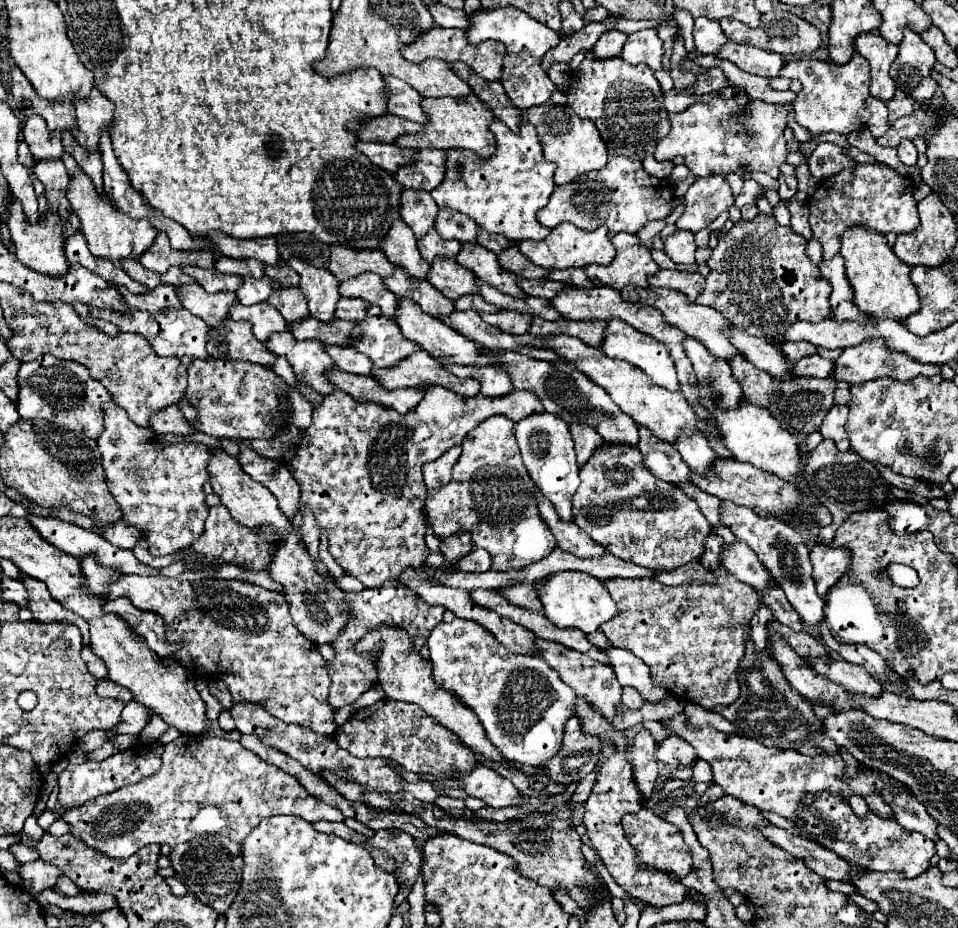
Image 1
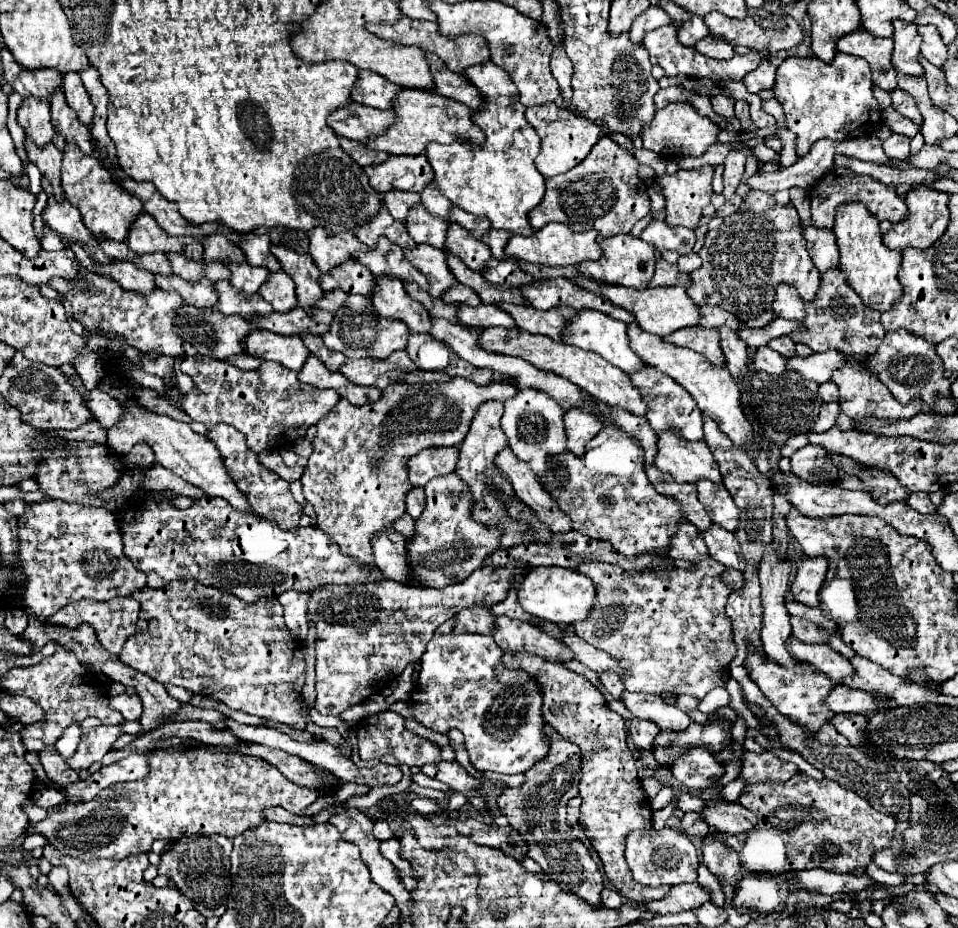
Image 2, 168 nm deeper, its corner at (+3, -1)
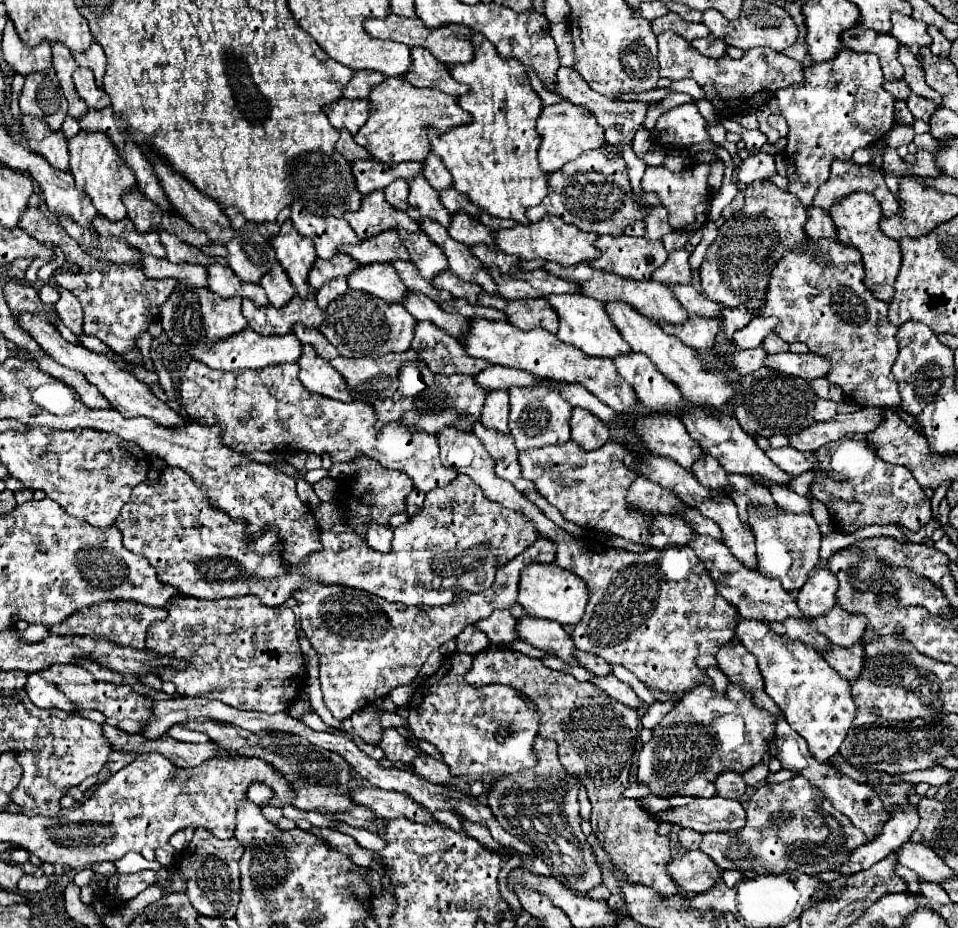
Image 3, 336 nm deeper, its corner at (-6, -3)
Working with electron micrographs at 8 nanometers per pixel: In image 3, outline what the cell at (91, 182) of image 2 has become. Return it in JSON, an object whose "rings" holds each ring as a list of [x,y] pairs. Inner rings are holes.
{"rings":[[[80,131],[72,139],[68,139],[70,149],[70,173],[74,175],[74,183],[82,189],[94,203],[96,211],[108,221],[120,221],[126,217],[126,209],[122,203],[122,195],[136,189],[136,177],[130,169],[120,165],[120,157],[116,157],[116,149],[104,133],[88,133]]]}

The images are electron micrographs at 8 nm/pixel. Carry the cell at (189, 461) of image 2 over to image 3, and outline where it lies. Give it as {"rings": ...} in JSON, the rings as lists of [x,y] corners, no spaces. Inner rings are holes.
{"rings":[[[22,313],[20,319],[18,319],[18,325],[20,325],[22,329],[26,329],[26,331],[32,335],[32,339],[34,339],[54,361],[58,361],[60,365],[64,365],[64,367],[68,367],[68,369],[76,369],[76,371],[84,373],[86,379],[88,379],[92,385],[96,385],[96,387],[100,389],[100,393],[110,401],[110,405],[112,405],[116,411],[120,411],[124,417],[138,417],[138,415],[142,415],[142,417],[150,417],[156,425],[162,425],[162,427],[166,427],[166,429],[180,429],[180,427],[184,427],[186,421],[184,421],[184,417],[182,417],[180,413],[176,413],[176,411],[170,409],[164,401],[160,401],[160,399],[150,391],[148,385],[136,381],[128,371],[118,369],[106,355],[100,355],[100,353],[94,353],[94,351],[90,351],[90,349],[86,349],[86,347],[72,345],[72,343],[64,341],[62,335],[58,333],[58,329],[56,329],[54,325],[46,323],[46,321],[40,319],[40,317],[34,317],[34,315],[30,315],[30,313]]]}

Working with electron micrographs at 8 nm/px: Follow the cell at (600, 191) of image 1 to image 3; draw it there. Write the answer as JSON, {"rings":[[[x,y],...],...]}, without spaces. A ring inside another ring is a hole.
{"rings":[[[604,145],[600,149],[594,149],[592,153],[584,153],[584,157],[578,157],[576,161],[572,161],[572,165],[564,165],[560,173],[552,173],[548,179],[548,197],[544,197],[538,207],[530,207],[526,217],[532,223],[538,223],[546,215],[556,215],[582,231],[594,231],[600,235],[622,235],[630,223],[646,217],[654,207],[634,201],[624,159],[608,157],[610,151],[612,145]]]}

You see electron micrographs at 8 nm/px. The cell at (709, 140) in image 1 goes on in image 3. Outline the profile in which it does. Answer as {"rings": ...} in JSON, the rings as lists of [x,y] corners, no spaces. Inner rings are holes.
{"rings":[[[680,105],[658,117],[656,127],[652,129],[652,141],[666,149],[692,147],[696,143],[710,141],[708,123],[698,113],[696,105]]]}

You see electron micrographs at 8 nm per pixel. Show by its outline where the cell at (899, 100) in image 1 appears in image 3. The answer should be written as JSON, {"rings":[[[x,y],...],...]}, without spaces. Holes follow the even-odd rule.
{"rings":[[[914,93],[906,99],[906,105],[908,105],[910,113],[912,113],[916,119],[922,119],[922,121],[926,121],[926,123],[930,121],[930,117],[932,117],[934,111],[936,111],[936,107],[934,107],[932,101],[926,101],[926,99],[922,99],[922,97],[914,95]]]}

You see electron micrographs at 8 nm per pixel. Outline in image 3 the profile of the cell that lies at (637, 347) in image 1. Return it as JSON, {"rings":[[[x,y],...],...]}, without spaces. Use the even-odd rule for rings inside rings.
{"rings":[[[558,295],[558,297],[548,297],[552,307],[556,309],[560,317],[560,327],[556,337],[568,345],[578,347],[586,355],[592,357],[618,357],[618,355],[630,355],[630,345],[624,341],[616,325],[606,313],[606,305],[598,299],[590,299],[586,295]]]}

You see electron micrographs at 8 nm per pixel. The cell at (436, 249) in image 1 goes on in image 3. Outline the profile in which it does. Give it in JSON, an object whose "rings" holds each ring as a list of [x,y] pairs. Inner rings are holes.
{"rings":[[[416,177],[416,181],[408,181],[408,185],[410,185],[408,215],[414,221],[422,221],[424,217],[428,217],[448,229],[452,223],[452,217],[440,203],[440,197],[436,197],[436,191],[428,185],[428,181],[424,177]]]}

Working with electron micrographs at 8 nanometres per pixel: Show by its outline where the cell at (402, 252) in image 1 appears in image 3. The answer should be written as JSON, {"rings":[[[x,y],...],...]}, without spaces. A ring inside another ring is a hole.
{"rings":[[[384,191],[366,195],[360,213],[352,213],[352,217],[346,217],[346,221],[352,225],[360,239],[370,239],[386,229],[406,229],[408,233],[420,231],[420,225],[416,225],[416,221],[388,205]]]}

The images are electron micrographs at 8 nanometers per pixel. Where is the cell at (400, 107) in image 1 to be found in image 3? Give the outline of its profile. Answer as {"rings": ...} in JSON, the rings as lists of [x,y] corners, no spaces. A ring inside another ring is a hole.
{"rings":[[[356,71],[352,81],[348,83],[344,97],[346,99],[370,99],[370,91],[384,83],[386,77],[382,73],[372,73],[372,71]]]}

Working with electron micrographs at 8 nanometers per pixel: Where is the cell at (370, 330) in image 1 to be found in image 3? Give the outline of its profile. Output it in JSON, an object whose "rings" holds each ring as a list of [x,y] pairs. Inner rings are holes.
{"rings":[[[348,289],[344,297],[332,301],[326,313],[328,317],[324,325],[320,325],[320,331],[342,357],[382,357],[386,353],[404,353],[410,349],[414,327],[418,323],[404,305],[384,305],[384,301],[376,301],[376,297],[352,289]]]}

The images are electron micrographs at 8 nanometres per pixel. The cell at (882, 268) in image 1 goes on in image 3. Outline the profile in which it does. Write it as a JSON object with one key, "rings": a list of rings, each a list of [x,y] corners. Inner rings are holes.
{"rings":[[[864,191],[858,193],[850,193],[848,197],[840,199],[836,205],[832,205],[830,209],[832,221],[838,229],[838,241],[844,245],[852,245],[862,253],[862,263],[864,263],[864,285],[866,289],[880,301],[890,303],[894,297],[894,283],[900,271],[900,261],[902,261],[902,251],[900,245],[888,237],[884,237],[884,233],[880,233],[880,219],[882,209],[878,205],[878,201]]]}

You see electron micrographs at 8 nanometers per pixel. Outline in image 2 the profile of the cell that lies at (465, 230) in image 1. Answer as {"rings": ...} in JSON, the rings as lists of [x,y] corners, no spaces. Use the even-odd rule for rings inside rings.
{"rings":[[[429,183],[429,185],[421,191],[421,203],[425,205],[425,209],[427,209],[431,215],[449,219],[451,201],[449,201],[447,197],[439,195],[439,191],[435,191],[435,183]]]}

